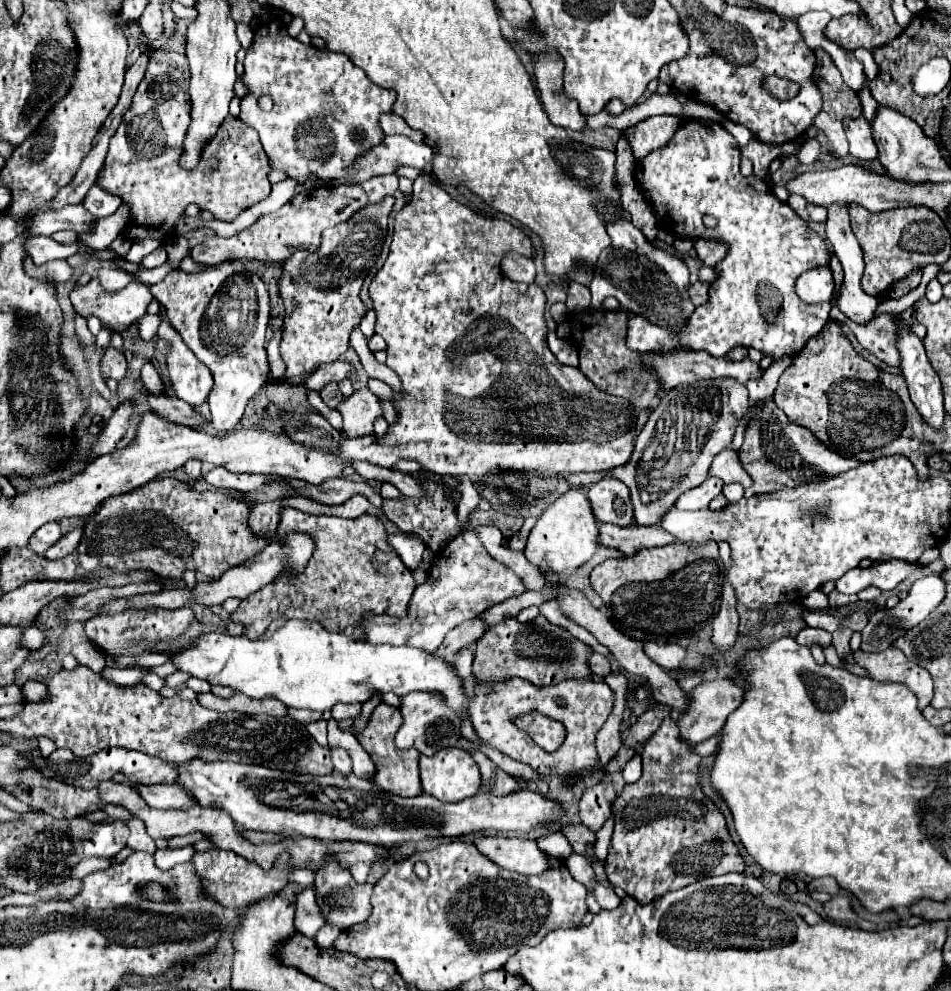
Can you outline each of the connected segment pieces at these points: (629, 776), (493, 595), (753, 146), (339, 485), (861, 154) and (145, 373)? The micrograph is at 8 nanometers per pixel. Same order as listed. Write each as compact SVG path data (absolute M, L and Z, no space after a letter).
M640 757L630 759L630 761L626 763L624 771L622 771L622 775L624 775L626 783L636 783L636 781L640 779L640 769L642 769L642 765L640 765Z
M462 531L434 555L432 571L426 583L416 587L410 601L410 613L406 617L396 619L386 615L370 615L362 625L370 643L410 645L434 653L450 629L470 617L478 617L510 597L522 595L524 591L524 581L510 567L490 557L474 531Z
M752 139L746 147L742 147L742 157L748 157L754 163L754 175L760 179L768 177L768 165L772 163L772 159L776 159L778 155L788 155L788 153L796 153L798 147L796 143L786 143L786 145L766 145L758 139Z
M334 477L326 481L326 485L320 485L318 489L314 489L314 485L302 485L302 481L292 481L290 487L300 495L308 495L314 501L326 505L340 505L354 495L364 495L372 505L378 507L378 499L380 499L380 493L374 493L374 489L368 483L354 483L342 477Z
M864 117L846 119L844 131L850 143L850 155L860 161L874 161L878 157L876 143L872 139L872 127Z
M152 363L142 365L142 369L140 369L140 377L142 377L144 385L146 385L152 393L160 393L160 391L164 391L164 385L162 385L162 381L160 381L160 375L158 375L158 371L154 369Z

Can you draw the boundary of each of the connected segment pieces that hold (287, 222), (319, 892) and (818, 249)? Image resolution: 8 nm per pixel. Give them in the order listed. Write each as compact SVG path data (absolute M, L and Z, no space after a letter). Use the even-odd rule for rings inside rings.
M322 187L322 189L302 191L278 211L260 217L246 231L230 239L220 239L220 237L206 239L202 245L192 249L190 257L196 263L204 263L204 265L216 265L222 261L232 261L232 259L256 259L264 263L274 263L274 261L282 263L298 247L314 251L316 245L320 243L320 233L326 227L334 227L338 223L348 221L366 203L368 203L366 193L362 193L360 187Z
M328 863L326 869L320 869L316 873L316 879L314 879L314 891L316 891L316 903L322 907L322 913L326 917L326 923L328 925L334 925L338 929L348 929L356 923L362 923L366 921L368 913L370 913L370 895L372 895L372 885L358 885L350 871L346 869L338 869L338 865L334 863Z
M698 127L698 129L678 129L678 131L674 133L674 137L670 139L670 145L662 147L662 149L650 153L650 155L646 155L646 159L642 159L642 161L638 163L638 167L636 167L636 181L638 181L640 189L648 195L648 199L654 203L652 209L654 209L654 213L656 213L656 217L658 217L658 227L660 227L660 229L664 229L666 233L672 233L674 237L690 237L690 239L694 239L694 237L696 237L696 239L698 239L698 237L702 237L702 239L724 239L724 241L730 245L728 257L724 257L724 259L720 261L720 265L716 267L716 269L720 271L720 277L718 277L714 283L710 283L708 303L696 307L696 311L694 311L692 317L690 317L690 325L686 325L686 329L682 329L680 341L686 343L686 345L690 345L692 351L702 351L702 349L706 351L706 349L708 349L708 353L712 353L714 357L724 357L724 355L726 355L730 349L734 349L736 345L754 347L754 349L760 349L764 355L772 357L774 361L778 361L778 359L784 357L786 353L800 351L800 349L806 345L806 341L808 341L810 337L814 337L814 335L820 333L820 329L826 325L826 319L829 319L829 304L832 309L830 302L824 302L823 305L808 305L796 297L794 285L796 285L796 279L798 279L802 273L806 273L808 269L828 267L828 265L830 265L830 251L828 251L828 245L824 243L824 239L822 239L816 231L812 231L812 229L806 225L806 221L804 221L794 209L790 209L786 203L782 203L782 201L778 201L778 199L774 197L770 185L750 185L748 179L744 179L744 177L740 175L740 167L738 167L738 165L740 165L740 149L738 149L736 139L734 139L728 131L726 131L722 137L720 137L720 135L710 135L710 133L712 133L712 129L700 129L700 127ZM704 215L710 215L710 217L714 217L714 219L718 221L714 229L706 229L706 227L704 227L704 223L702 223L702 217L704 217Z

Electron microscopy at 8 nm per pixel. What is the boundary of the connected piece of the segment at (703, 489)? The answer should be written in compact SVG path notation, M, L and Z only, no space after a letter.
M708 477L702 485L694 487L692 491L682 493L678 509L706 509L708 503L722 491L722 479L718 477Z

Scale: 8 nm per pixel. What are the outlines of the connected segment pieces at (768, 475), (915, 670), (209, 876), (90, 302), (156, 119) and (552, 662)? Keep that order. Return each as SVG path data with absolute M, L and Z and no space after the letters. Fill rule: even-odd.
M766 399L758 403L750 413L744 445L740 449L740 463L754 481L752 487L746 489L744 493L746 497L802 485L806 481L828 479L834 473L842 473L846 469L852 469L854 465L860 465L860 461L842 457L838 451L818 445L818 441L814 441L814 435L810 435L806 427L790 421L786 413L776 407L774 399Z
M888 647L882 653L870 653L870 655L856 651L854 657L856 657L856 663L862 665L870 673L872 679L902 683L910 691L914 691L914 695L918 697L920 711L930 705L932 695L934 695L930 673L918 663L910 661L900 649Z
M210 849L204 853L196 853L192 857L192 865L196 871L206 871L206 877L200 879L202 891L208 899L214 903L228 907L228 909L244 909L246 905L252 905L260 901L262 897L270 897L276 891L280 891L288 883L288 867L286 867L286 857L278 861L278 865L270 871L264 871L262 867L254 865L248 859L242 859L234 851L220 851L220 849Z
M90 279L90 283L84 286L75 286L70 293L70 301L76 313L88 317L88 315L96 315L102 319L102 323L106 323L108 327L112 327L118 333L124 333L136 319L140 319L146 313L146 307L150 303L152 295L148 285L142 283L132 283L126 285L120 291L106 291L98 279Z
M150 55L146 75L120 127L110 139L106 161L96 177L100 189L120 197L122 205L130 209L128 225L146 227L150 231L148 237L162 243L174 237L176 223L190 203L196 203L202 211L214 213L220 221L232 221L244 209L264 201L272 189L268 181L272 167L258 133L236 117L224 119L214 137L214 147L202 151L196 169L186 171L180 167L186 129L192 121L188 79L190 71L184 55ZM224 147L228 147L228 153L218 153Z
M538 617L532 623L518 623L516 619L500 621L490 627L476 643L474 657L474 675L478 679L506 679L506 677L522 677L530 683L552 685L564 679L590 679L588 659L592 649L572 637L566 629L556 627L546 621L546 617Z

